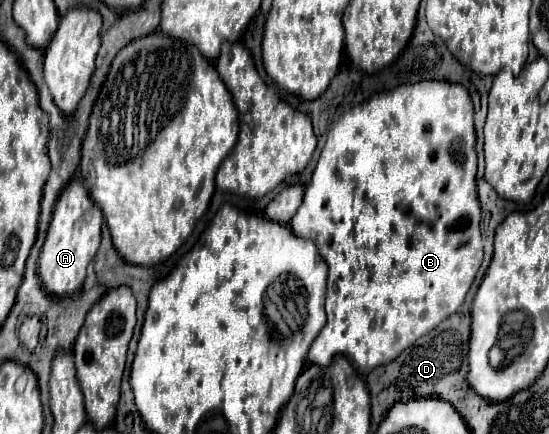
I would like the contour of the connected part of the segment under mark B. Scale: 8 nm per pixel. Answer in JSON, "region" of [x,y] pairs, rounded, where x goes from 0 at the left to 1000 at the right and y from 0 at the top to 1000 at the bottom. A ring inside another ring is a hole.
{"region":[[[758,189],[758,194],[732,194],[710,212],[696,212],[678,221],[670,235],[647,244],[619,267],[608,283],[605,300],[597,304],[594,336],[583,355],[583,369],[576,378],[576,392],[568,401],[568,415],[557,433],[554,465],[536,493],[528,525],[539,544],[561,548],[576,562],[583,590],[597,608],[597,654],[594,654],[594,724],[597,742],[583,774],[568,788],[561,829],[568,839],[601,839],[608,820],[634,820],[641,839],[656,853],[678,853],[692,839],[707,839],[707,829],[718,829],[729,811],[736,811],[743,797],[750,797],[761,779],[780,770],[787,756],[794,756],[809,733],[834,719],[842,705],[849,673],[860,659],[860,645],[878,608],[878,544],[874,544],[874,465],[867,452],[867,304],[863,304],[863,244],[856,230],[856,217],[849,198],[827,194],[827,189]],[[623,636],[623,673],[612,659]],[[645,673],[663,673],[663,682],[641,682]]]}

